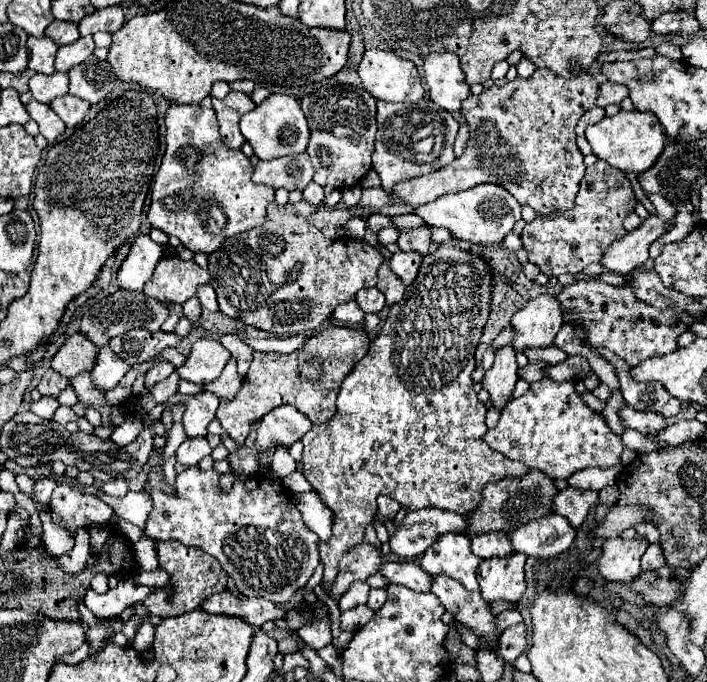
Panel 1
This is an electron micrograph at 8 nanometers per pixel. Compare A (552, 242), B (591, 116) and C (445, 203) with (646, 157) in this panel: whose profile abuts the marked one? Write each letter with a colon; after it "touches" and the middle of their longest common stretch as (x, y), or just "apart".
A: touches (611, 166)
B: touches (593, 124)
C: apart

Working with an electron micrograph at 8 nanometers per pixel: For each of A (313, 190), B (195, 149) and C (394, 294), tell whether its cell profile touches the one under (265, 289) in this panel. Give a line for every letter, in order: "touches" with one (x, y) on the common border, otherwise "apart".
A: touches (309, 203)
B: touches (257, 226)
C: touches (378, 271)

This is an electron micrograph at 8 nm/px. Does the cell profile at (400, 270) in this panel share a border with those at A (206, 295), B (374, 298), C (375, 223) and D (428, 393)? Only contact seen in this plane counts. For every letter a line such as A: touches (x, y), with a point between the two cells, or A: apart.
A: apart
B: apart
C: apart
D: touches (417, 272)

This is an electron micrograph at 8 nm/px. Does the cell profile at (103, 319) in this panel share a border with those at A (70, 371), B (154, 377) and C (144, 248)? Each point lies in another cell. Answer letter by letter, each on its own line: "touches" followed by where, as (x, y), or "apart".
A: touches (88, 340)
B: apart
C: touches (131, 290)

